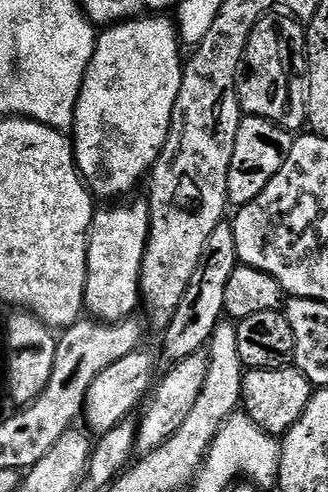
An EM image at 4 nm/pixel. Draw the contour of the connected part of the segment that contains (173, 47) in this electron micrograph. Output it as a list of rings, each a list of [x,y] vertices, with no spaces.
[[[142,16],[110,24],[97,35],[91,64],[83,76],[71,131],[73,158],[81,179],[97,200],[121,200],[146,181],[167,144],[171,116],[181,87],[183,47],[174,19],[169,16]]]

